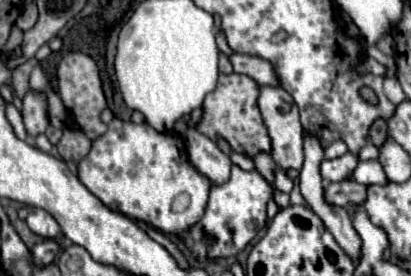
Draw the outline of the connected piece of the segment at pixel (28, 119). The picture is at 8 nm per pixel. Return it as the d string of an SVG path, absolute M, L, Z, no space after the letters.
M26 94L26 98L22 100L22 118L24 118L24 126L28 130L30 136L38 136L44 134L46 126L48 126L48 118L46 118L46 102L44 96L38 94Z

